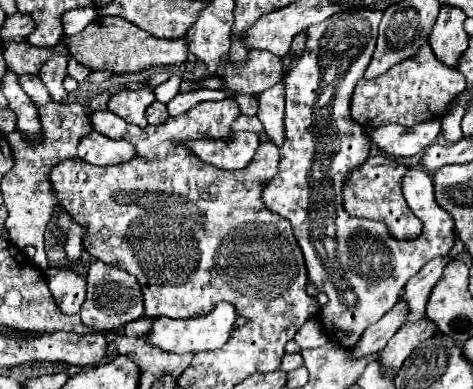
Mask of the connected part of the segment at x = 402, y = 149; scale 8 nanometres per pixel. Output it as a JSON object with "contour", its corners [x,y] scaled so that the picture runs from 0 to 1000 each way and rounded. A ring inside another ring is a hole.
{"contour":[[[901,311],[888,326],[854,332],[850,321],[770,326],[774,352],[812,393],[833,404],[867,404],[913,373],[930,337],[930,311]]]}

